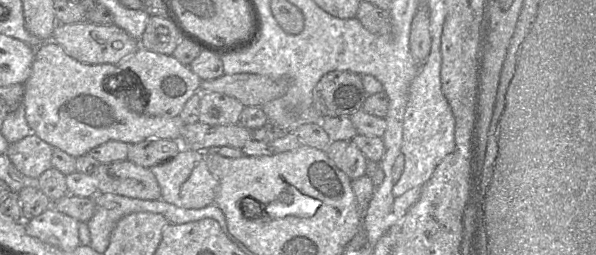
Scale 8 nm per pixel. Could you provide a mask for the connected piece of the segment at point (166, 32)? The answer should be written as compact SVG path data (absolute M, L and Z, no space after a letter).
M150 16L139 43L149 51L172 55L180 40L180 34L166 16Z

